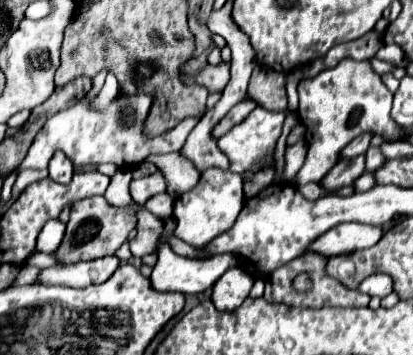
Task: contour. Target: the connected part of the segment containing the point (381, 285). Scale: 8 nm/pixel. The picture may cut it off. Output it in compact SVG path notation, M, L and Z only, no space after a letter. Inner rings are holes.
M373 274L369 278L365 278L365 282L361 282L359 292L369 294L369 296L379 296L385 298L387 294L393 292L393 280L387 274Z

